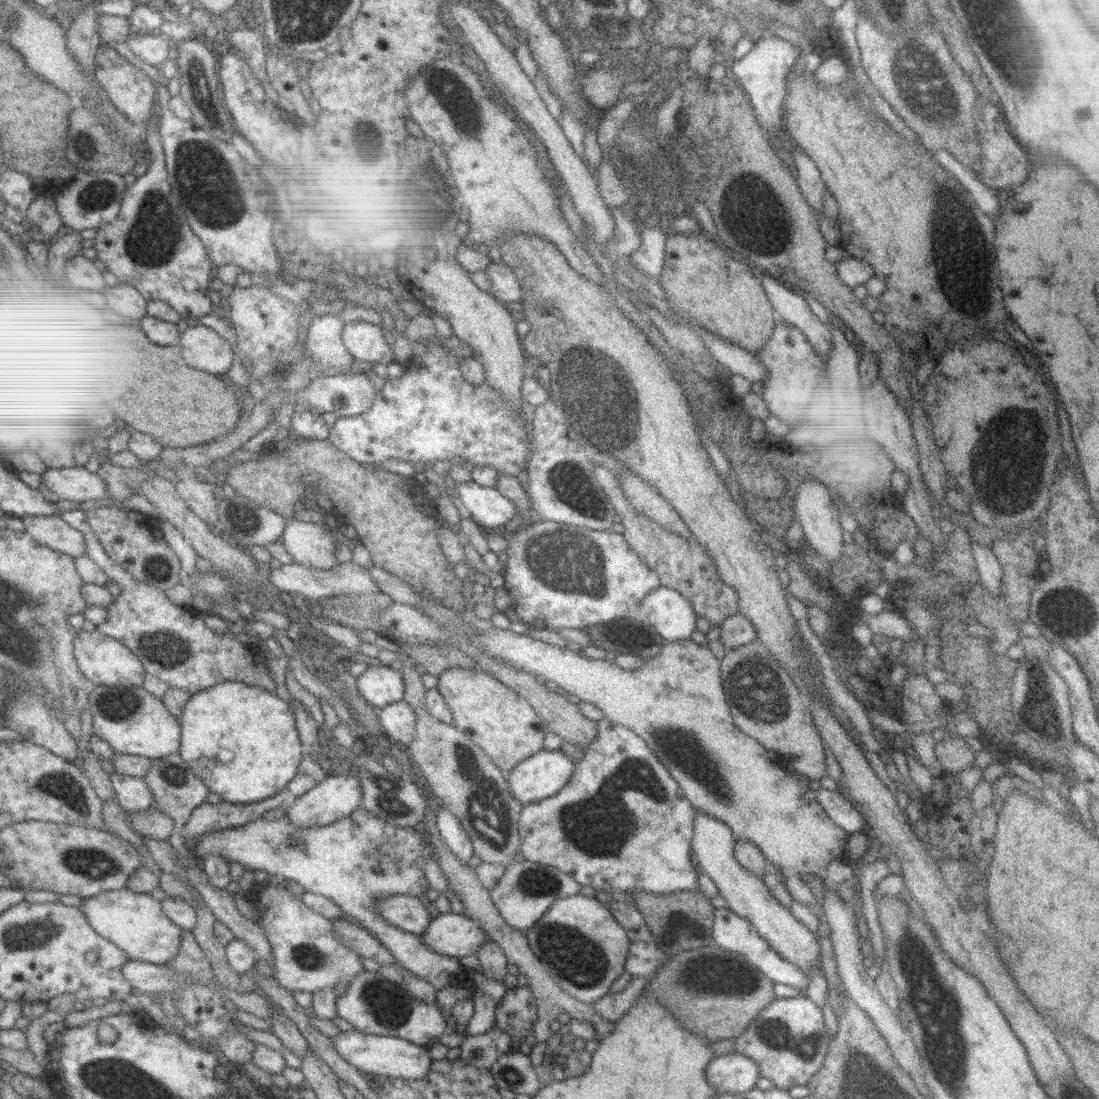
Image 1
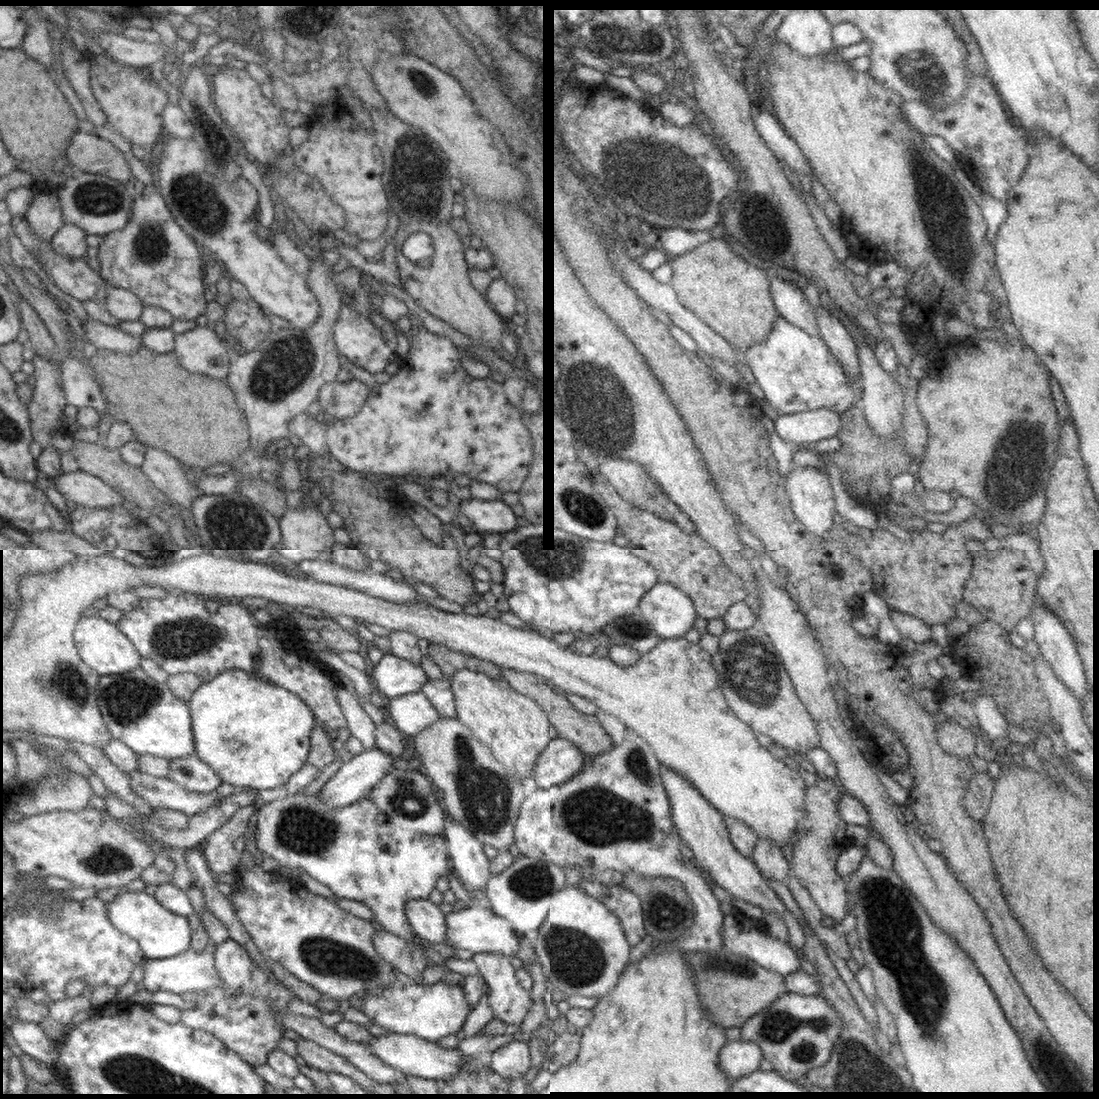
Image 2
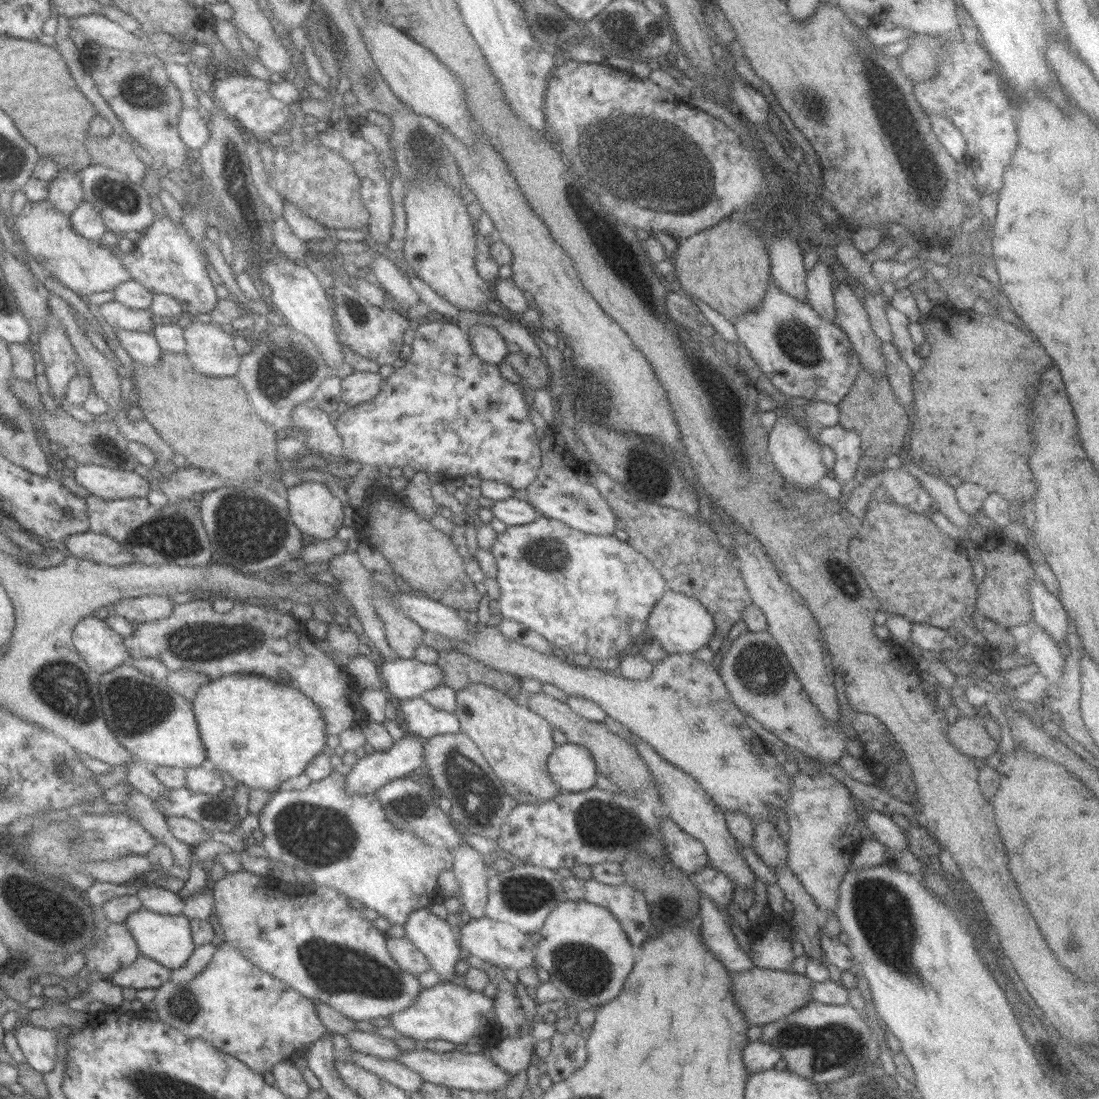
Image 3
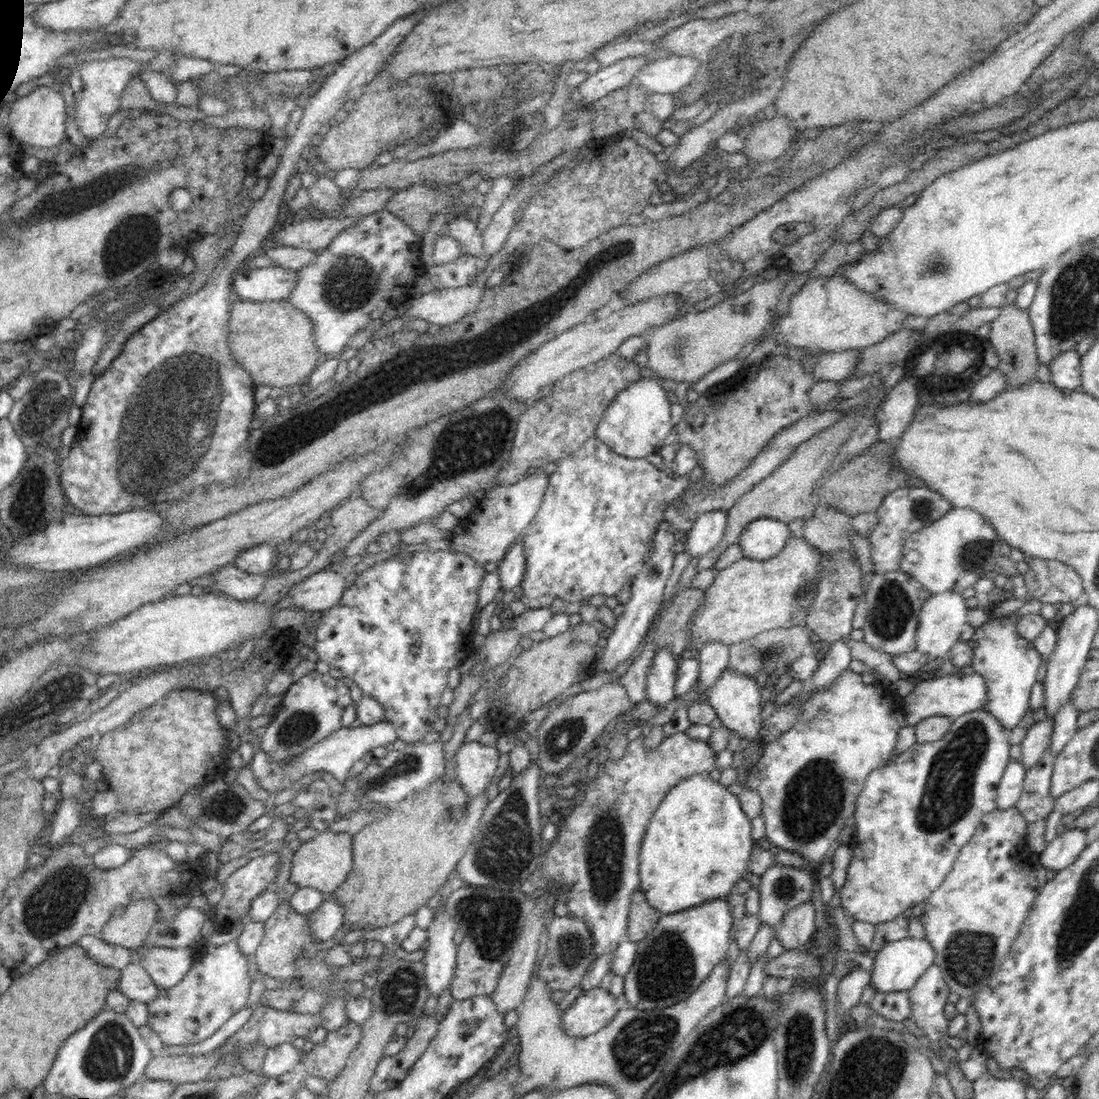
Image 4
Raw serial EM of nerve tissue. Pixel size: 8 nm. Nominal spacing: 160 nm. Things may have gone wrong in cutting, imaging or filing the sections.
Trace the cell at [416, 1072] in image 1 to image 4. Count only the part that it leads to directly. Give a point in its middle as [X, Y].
[1076, 634]

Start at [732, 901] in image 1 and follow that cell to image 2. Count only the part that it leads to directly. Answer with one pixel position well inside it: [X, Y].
[701, 828]

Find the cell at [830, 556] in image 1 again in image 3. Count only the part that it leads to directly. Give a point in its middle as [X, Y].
[798, 459]

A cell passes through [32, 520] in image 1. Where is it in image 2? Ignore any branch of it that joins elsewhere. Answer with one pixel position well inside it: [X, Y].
[64, 546]

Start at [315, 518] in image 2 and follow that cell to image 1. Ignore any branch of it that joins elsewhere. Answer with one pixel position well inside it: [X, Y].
[308, 544]

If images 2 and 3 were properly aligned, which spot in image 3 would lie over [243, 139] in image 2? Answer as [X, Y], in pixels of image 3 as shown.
[250, 133]

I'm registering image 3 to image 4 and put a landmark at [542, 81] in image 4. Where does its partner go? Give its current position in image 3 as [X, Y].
[1015, 497]

